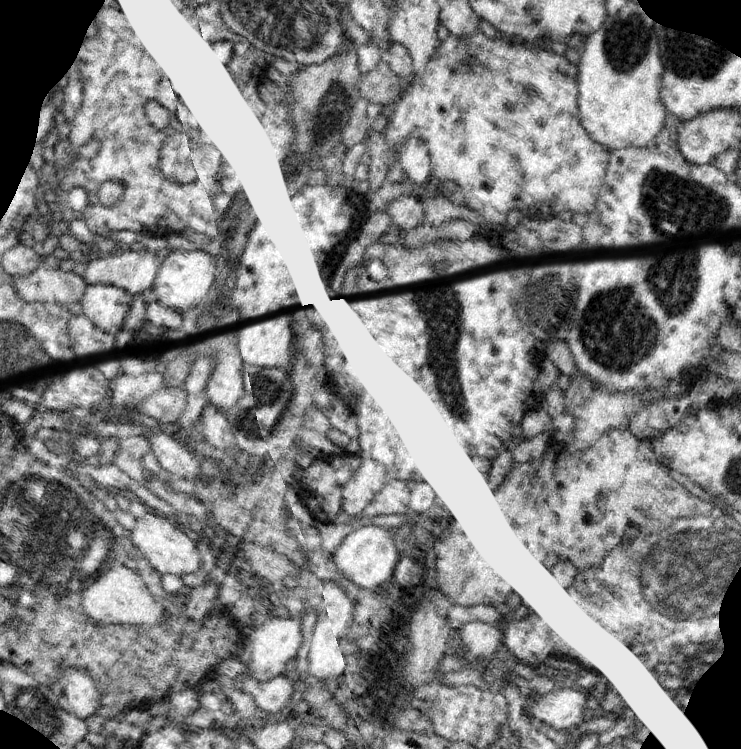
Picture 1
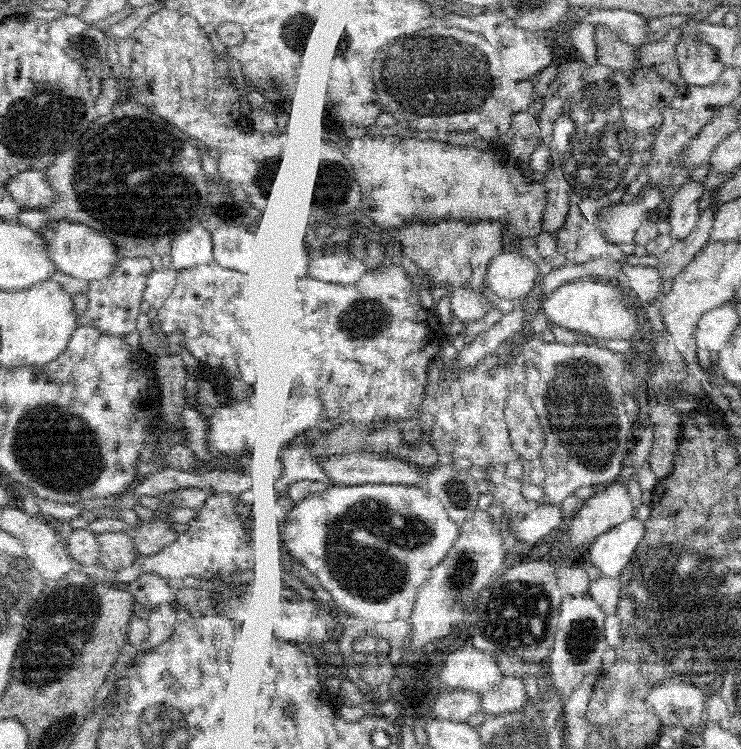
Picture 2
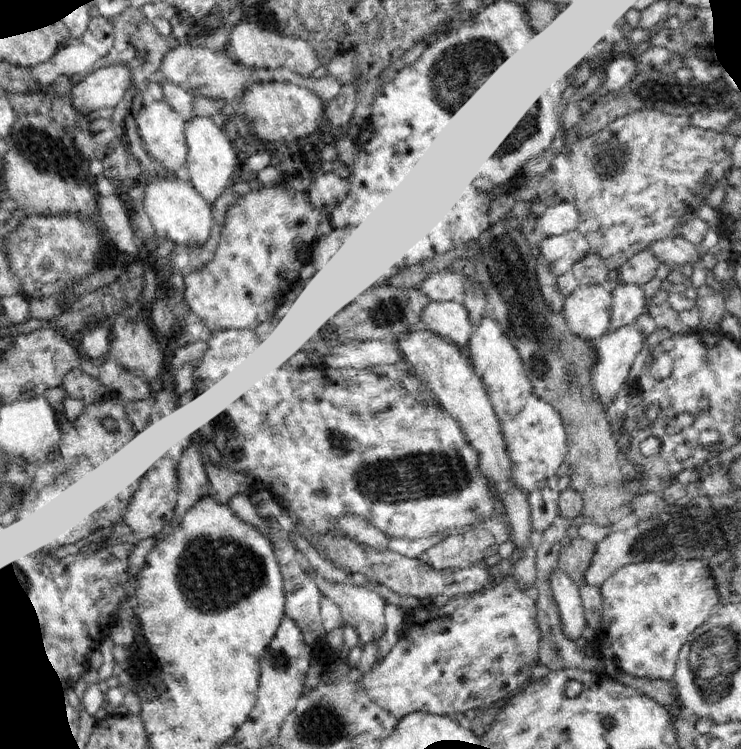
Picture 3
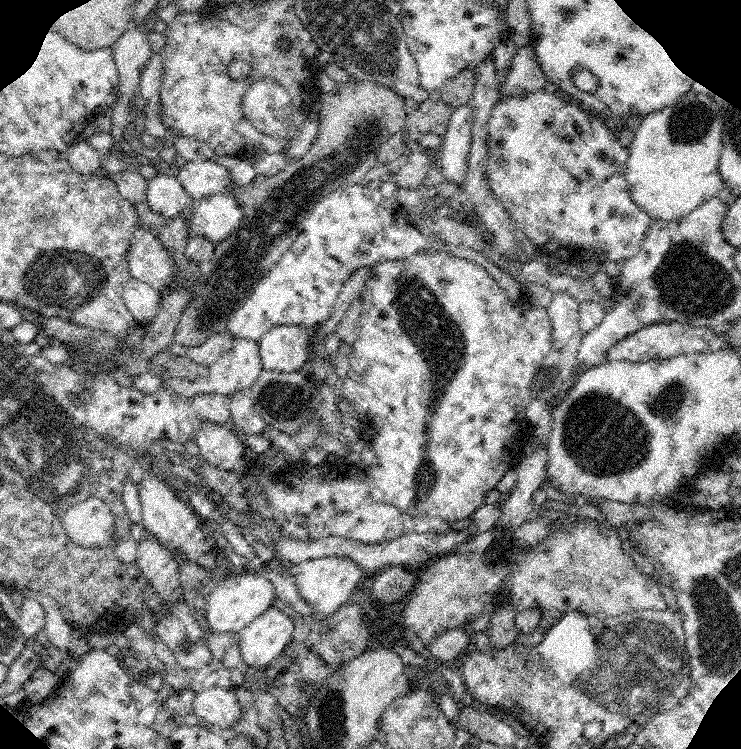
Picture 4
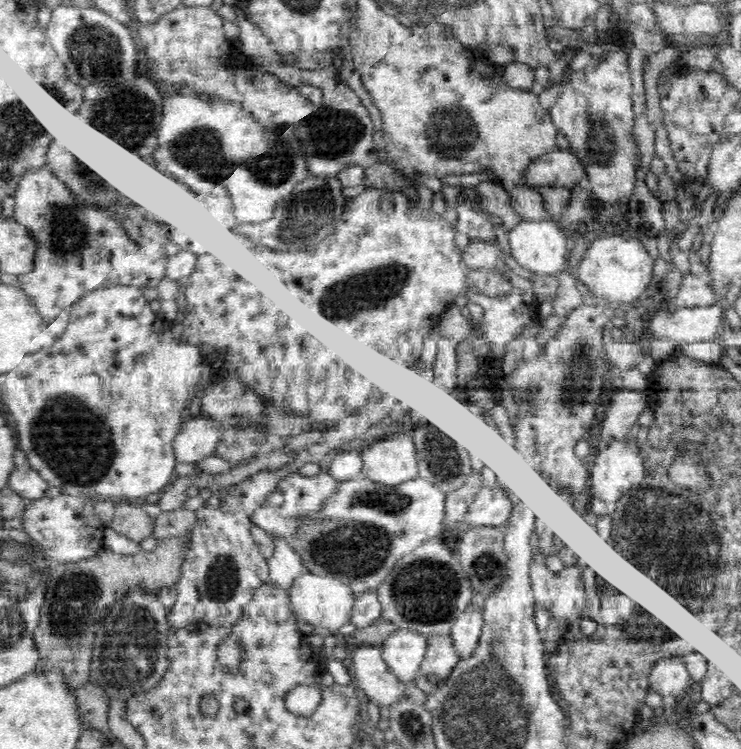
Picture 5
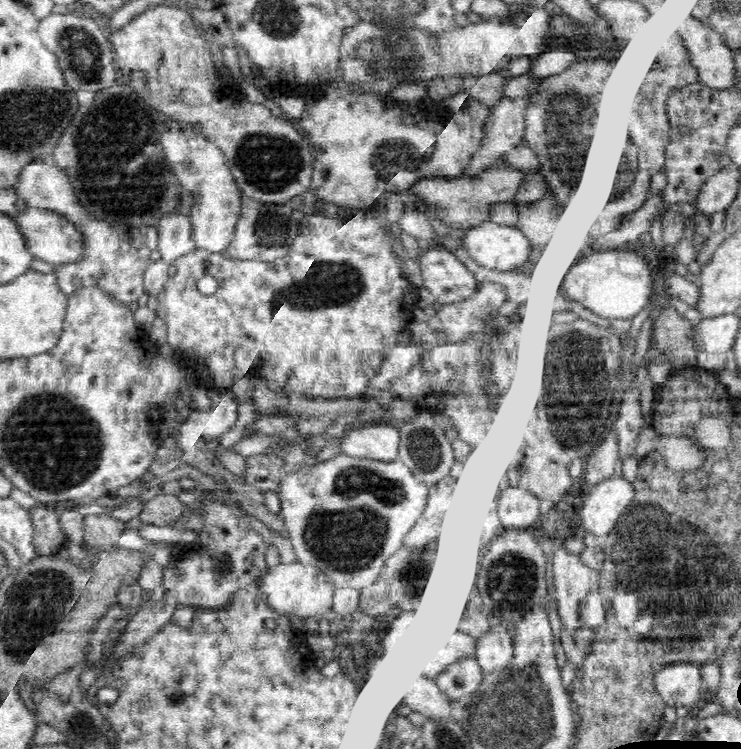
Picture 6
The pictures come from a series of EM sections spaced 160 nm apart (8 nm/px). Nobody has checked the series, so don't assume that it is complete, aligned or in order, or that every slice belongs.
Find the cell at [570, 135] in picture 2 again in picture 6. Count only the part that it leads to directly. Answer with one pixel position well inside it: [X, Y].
[586, 126]

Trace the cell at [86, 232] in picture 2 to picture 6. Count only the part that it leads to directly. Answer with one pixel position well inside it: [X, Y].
[49, 237]

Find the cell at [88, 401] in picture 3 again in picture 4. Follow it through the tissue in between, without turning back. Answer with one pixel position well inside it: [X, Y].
[501, 630]

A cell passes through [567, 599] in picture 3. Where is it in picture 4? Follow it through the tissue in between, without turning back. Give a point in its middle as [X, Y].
[456, 144]

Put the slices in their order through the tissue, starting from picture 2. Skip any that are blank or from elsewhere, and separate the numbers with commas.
2, 6, 5, 1, 4, 3

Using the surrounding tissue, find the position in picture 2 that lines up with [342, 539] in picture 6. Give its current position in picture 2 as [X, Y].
[366, 568]

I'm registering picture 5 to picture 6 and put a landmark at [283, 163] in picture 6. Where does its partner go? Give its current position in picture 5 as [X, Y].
[337, 138]

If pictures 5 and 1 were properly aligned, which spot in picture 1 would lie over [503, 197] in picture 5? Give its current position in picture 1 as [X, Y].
[431, 532]

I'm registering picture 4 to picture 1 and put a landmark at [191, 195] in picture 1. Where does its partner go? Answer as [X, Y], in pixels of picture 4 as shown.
[256, 125]

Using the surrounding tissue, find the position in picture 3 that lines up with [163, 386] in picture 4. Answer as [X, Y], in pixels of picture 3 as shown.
[472, 205]

